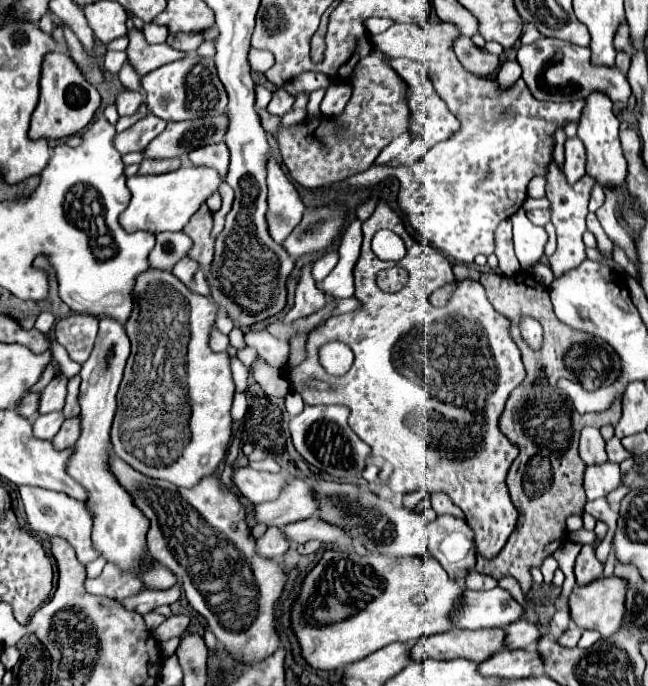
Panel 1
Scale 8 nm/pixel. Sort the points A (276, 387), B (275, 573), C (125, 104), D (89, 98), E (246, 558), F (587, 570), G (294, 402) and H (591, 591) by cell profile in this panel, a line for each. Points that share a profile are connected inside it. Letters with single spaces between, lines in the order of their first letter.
A
B E
C
D
F
G
H

